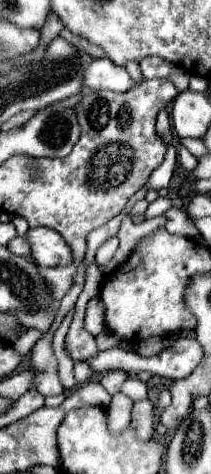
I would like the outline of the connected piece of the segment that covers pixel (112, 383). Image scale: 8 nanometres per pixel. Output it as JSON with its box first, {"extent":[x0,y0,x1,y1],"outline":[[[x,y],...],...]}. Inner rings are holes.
{"extent":[103,371,129,395],"outline":[[[107,371],[107,373],[103,375],[103,387],[105,387],[111,395],[115,395],[115,393],[119,391],[121,383],[123,383],[127,377],[129,377],[129,375],[123,373],[123,371]]]}

